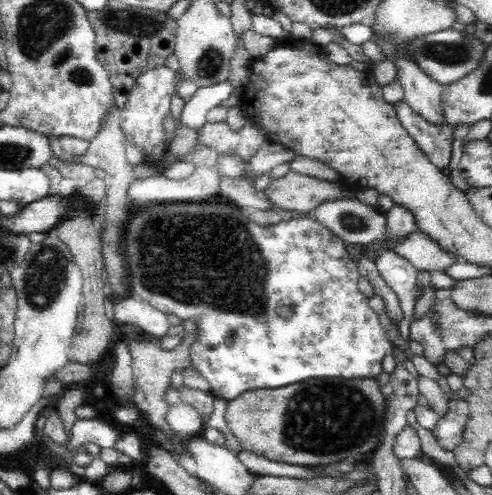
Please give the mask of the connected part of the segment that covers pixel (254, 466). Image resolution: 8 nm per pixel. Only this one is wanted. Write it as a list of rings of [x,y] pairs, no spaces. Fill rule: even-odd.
[[[239,450],[234,455],[244,463],[244,466],[256,476],[289,476],[290,478],[320,478],[322,474],[315,475],[306,467],[274,462],[257,455],[256,453]]]

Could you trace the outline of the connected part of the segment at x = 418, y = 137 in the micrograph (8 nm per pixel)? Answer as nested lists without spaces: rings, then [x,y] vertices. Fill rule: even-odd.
[[[402,99],[393,104],[397,118],[415,144],[420,148],[434,166],[440,168],[449,166],[452,154],[454,134],[452,126],[432,126],[423,120]]]

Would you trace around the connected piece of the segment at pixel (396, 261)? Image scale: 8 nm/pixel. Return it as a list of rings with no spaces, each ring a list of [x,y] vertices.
[[[393,250],[384,251],[375,263],[380,271],[380,274],[387,282],[387,285],[398,295],[399,303],[402,307],[405,319],[412,321],[415,304],[412,292],[417,286],[417,274],[419,270],[416,270],[415,265],[412,264],[407,258],[404,258],[400,253],[394,252]]]

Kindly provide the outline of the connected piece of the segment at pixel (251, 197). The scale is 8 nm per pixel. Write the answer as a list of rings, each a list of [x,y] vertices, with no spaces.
[[[222,176],[218,186],[216,198],[220,198],[220,200],[228,200],[238,207],[250,208],[251,206],[256,208],[256,211],[272,209],[280,212],[279,208],[272,208],[270,201],[266,199],[266,195],[262,191],[256,190],[250,184],[250,181],[242,177],[230,178],[229,176]]]

